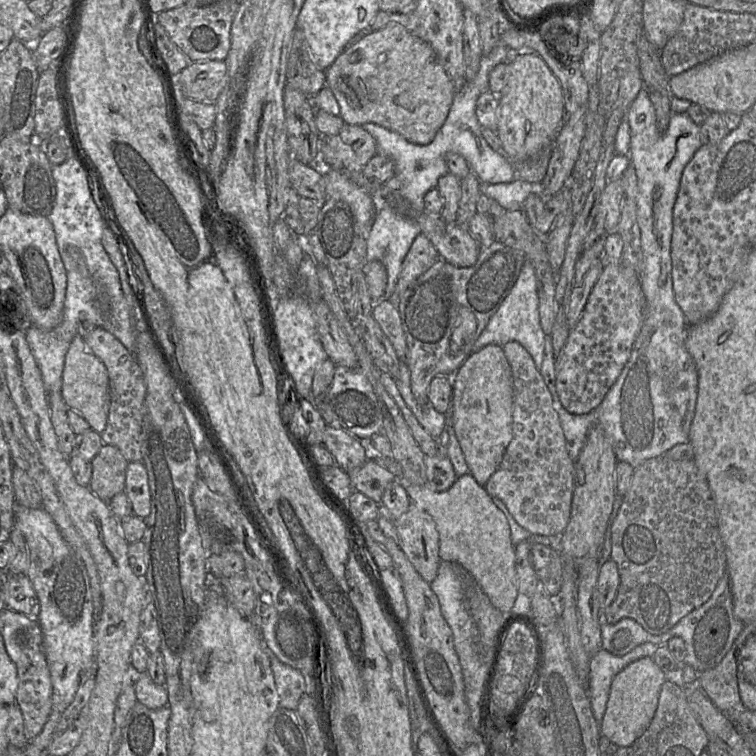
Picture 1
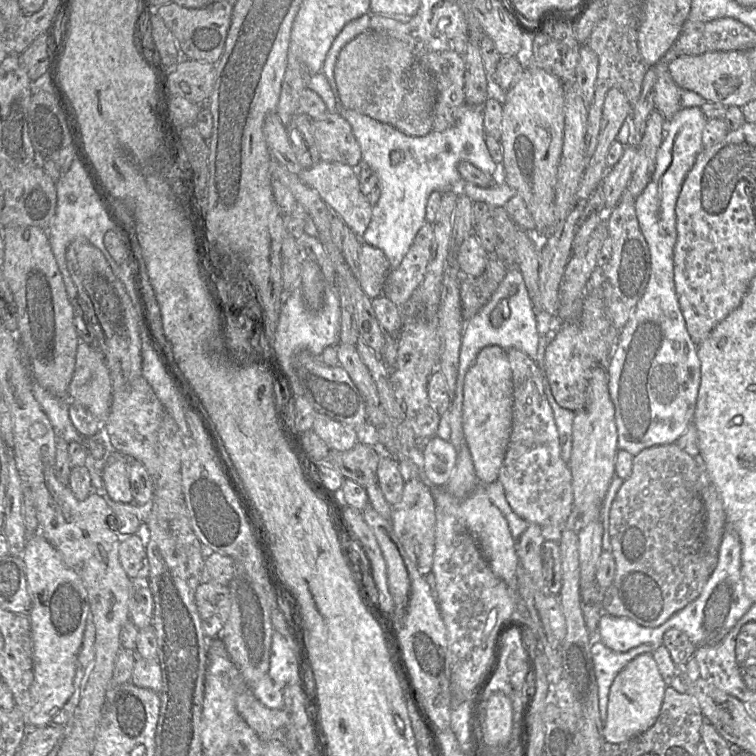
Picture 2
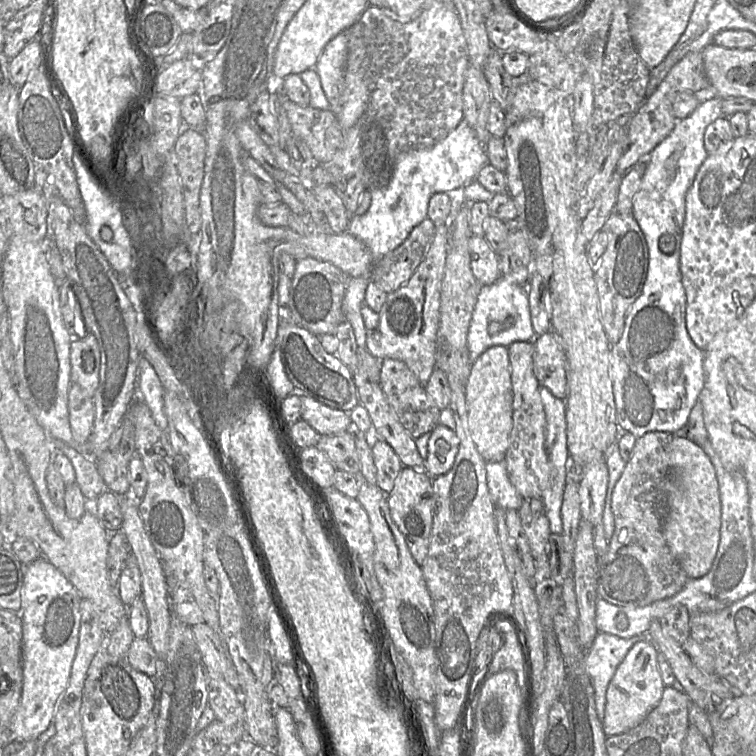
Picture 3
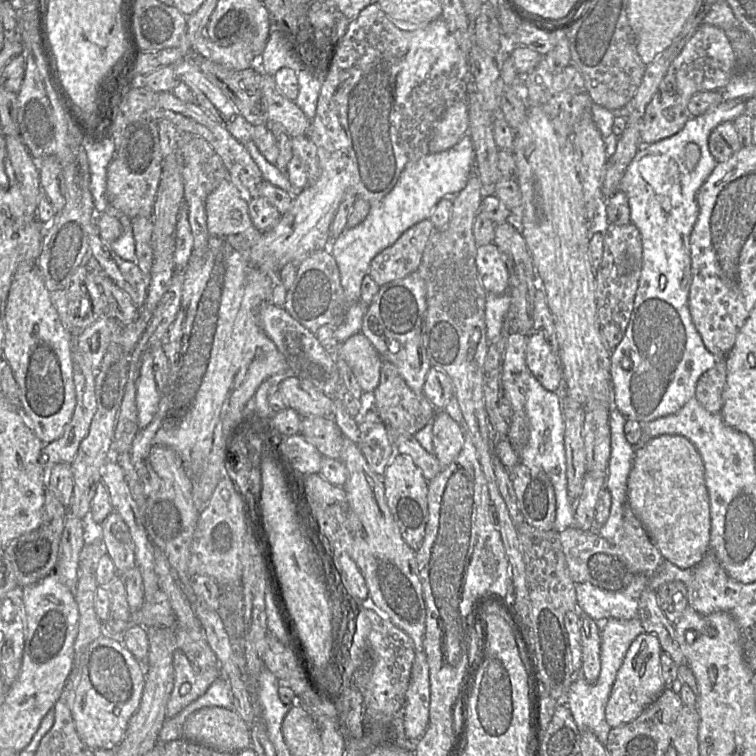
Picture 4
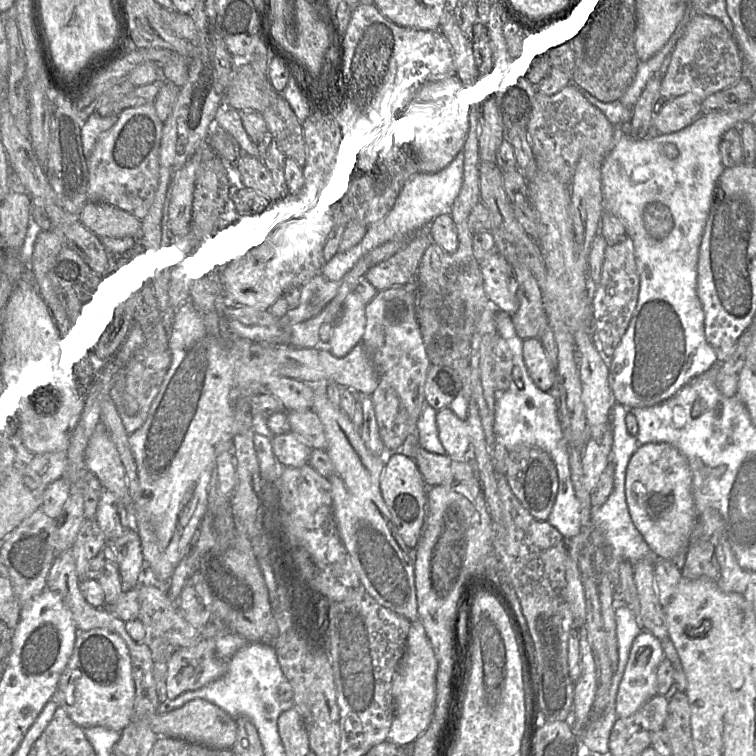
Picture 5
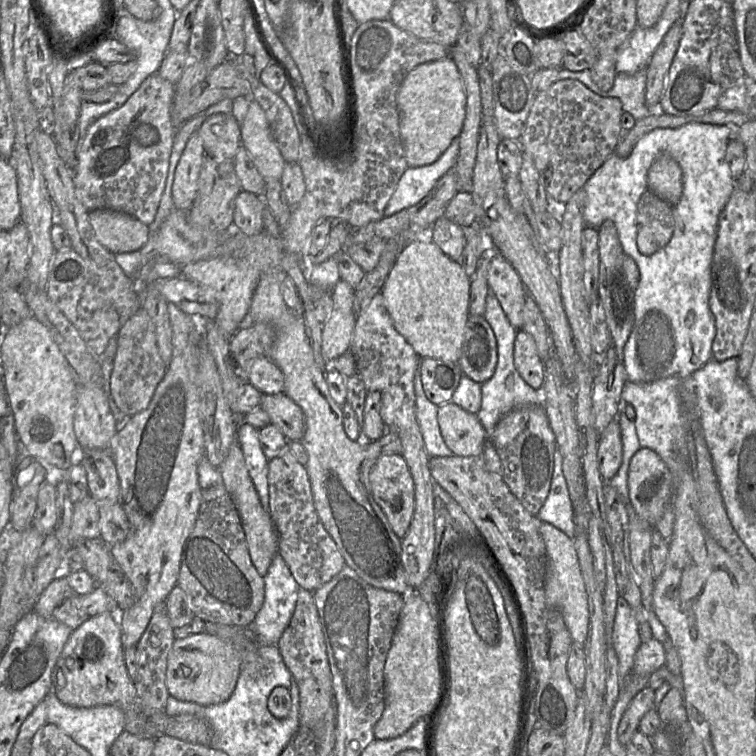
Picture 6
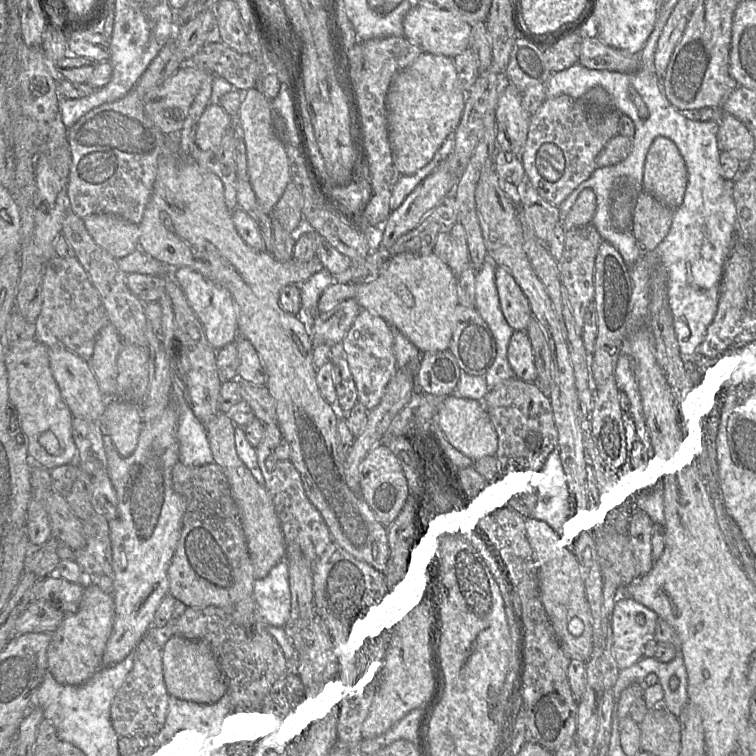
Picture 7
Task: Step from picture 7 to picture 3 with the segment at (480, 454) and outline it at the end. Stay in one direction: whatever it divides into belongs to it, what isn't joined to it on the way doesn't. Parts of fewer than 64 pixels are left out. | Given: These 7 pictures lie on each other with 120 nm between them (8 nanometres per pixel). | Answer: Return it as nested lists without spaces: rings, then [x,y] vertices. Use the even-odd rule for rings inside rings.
[[[440,423],[434,427],[424,462],[424,470],[431,478],[446,474],[452,468],[459,444],[460,440],[455,431]]]

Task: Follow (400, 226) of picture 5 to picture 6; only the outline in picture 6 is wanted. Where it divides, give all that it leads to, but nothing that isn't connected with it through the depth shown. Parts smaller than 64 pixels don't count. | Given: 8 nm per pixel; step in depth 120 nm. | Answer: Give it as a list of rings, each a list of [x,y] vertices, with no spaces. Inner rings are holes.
[[[457,137],[434,163],[420,167],[408,167],[399,179],[384,210],[384,217],[412,207],[426,197],[439,179],[455,167],[459,145],[459,137]]]

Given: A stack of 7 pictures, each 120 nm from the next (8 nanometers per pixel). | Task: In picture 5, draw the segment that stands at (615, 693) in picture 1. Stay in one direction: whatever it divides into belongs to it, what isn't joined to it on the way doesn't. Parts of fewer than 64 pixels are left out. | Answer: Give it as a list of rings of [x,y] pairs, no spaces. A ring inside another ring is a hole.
[[[647,630],[641,631],[632,644],[626,669],[618,688],[615,702],[617,719],[631,716],[657,695],[657,669],[663,659],[662,641]]]

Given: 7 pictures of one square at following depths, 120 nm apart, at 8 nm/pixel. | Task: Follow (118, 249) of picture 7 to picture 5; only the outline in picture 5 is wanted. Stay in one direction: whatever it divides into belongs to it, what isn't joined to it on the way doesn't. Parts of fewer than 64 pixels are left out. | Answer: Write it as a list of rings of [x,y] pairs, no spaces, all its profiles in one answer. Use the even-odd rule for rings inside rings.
[[[88,202],[80,214],[80,220],[98,237],[113,239],[141,237],[142,221],[106,203]]]

